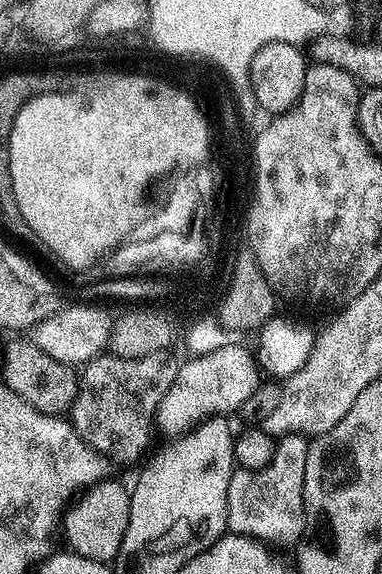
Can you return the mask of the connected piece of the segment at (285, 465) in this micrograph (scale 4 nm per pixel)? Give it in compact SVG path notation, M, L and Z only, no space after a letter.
M285 436L282 437L276 443L275 453L273 454L273 462L269 462L269 466L265 466L265 470L259 470L257 472L250 472L249 470L245 470L244 468L236 467L235 471L231 473L231 477L229 478L229 490L227 491L227 532L234 534L236 536L248 536L250 540L257 540L260 544L266 544L268 546L276 546L275 544L280 544L281 547L290 549L292 546L298 545L299 541L303 539L303 527L305 526L305 510L303 509L303 491L305 490L305 458L307 457L307 445L308 441L304 439L302 436Z

